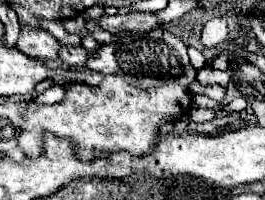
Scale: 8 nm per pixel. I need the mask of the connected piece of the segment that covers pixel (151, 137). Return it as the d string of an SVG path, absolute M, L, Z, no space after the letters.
M104 76L98 86L70 84L68 96L62 102L28 108L24 114L18 146L28 158L37 159L44 152L44 134L52 132L58 138L72 140L76 144L74 150L80 160L98 160L120 150L144 156L156 146L160 126L174 122L176 116L190 108L190 98L192 94L178 84L140 90L126 84L118 76Z

